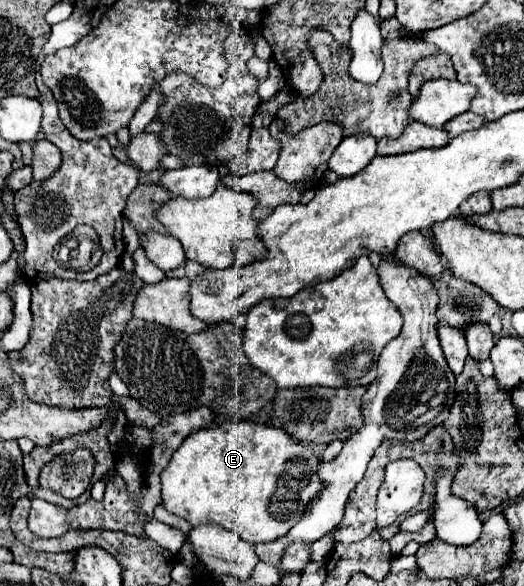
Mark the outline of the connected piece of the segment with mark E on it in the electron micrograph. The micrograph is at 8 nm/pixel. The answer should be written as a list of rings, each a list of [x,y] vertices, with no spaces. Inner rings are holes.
[[[230,421],[194,431],[172,455],[170,465],[162,471],[162,505],[166,511],[186,519],[192,527],[214,523],[252,545],[284,537],[298,523],[310,499],[322,489],[318,479],[318,459],[312,445],[296,443],[286,431],[250,421]]]

